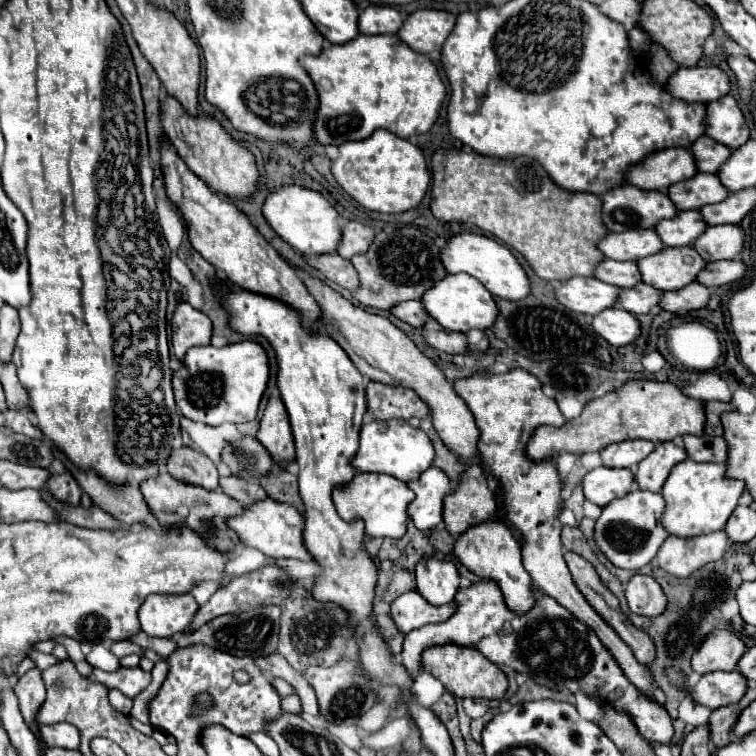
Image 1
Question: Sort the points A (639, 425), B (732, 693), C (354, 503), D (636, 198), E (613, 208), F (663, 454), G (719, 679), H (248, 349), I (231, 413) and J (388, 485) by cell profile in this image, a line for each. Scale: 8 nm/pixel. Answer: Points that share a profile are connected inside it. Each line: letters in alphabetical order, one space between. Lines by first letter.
A
B G
C J
D E
F
H I

